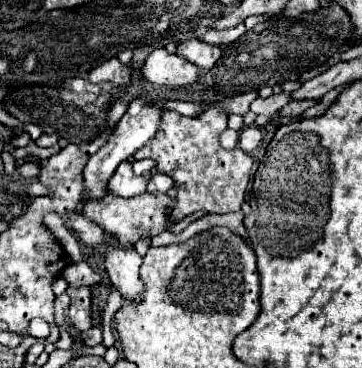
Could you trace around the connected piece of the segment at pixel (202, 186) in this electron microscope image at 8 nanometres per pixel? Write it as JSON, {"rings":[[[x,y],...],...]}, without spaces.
{"rings":[[[207,108],[199,118],[181,116],[177,112],[163,112],[159,130],[153,136],[153,140],[149,140],[149,144],[145,144],[133,154],[135,160],[153,158],[157,172],[173,178],[175,182],[173,186],[177,188],[177,206],[171,212],[173,222],[179,222],[197,210],[215,214],[241,210],[253,158],[241,148],[237,150],[221,148],[219,136],[225,128],[227,128],[227,114],[219,108]]]}

